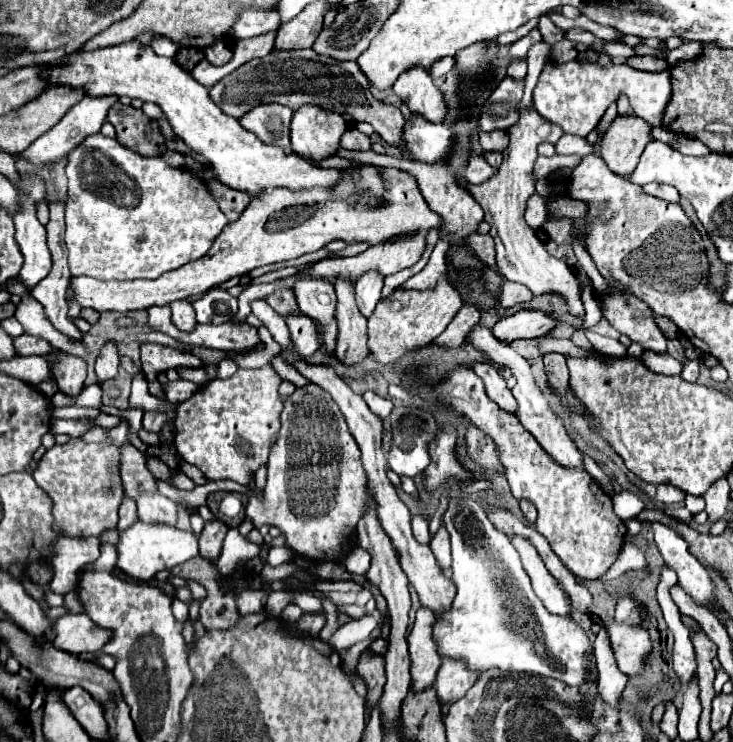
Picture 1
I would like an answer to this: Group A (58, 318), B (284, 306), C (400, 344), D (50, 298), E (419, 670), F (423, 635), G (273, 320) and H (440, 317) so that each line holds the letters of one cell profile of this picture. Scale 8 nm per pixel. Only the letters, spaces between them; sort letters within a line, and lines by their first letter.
A D
B
C H
E F
G

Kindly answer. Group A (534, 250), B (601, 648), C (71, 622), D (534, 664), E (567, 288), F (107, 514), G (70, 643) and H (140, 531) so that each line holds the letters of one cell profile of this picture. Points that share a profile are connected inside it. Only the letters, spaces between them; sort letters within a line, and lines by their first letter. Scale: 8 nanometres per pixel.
A E
B
C G
D
F
H

